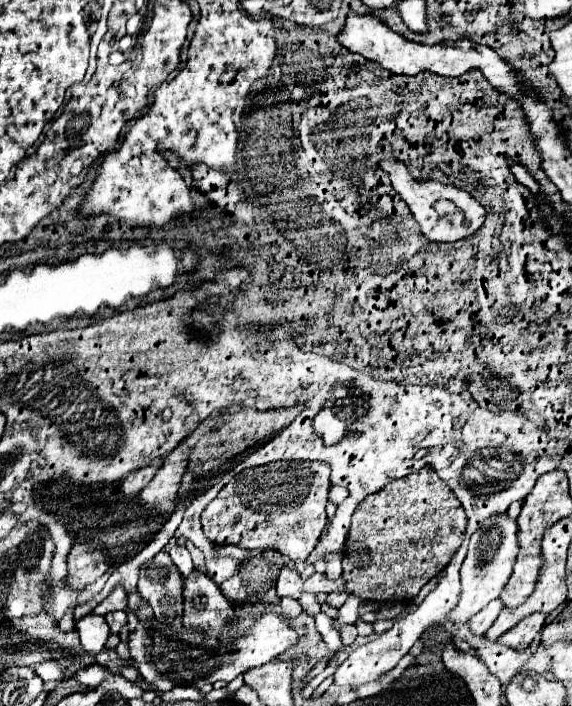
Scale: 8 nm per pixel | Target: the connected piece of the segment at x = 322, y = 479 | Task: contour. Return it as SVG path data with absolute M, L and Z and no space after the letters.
M272 462L234 476L202 512L206 538L244 548L268 546L284 556L306 560L326 526L330 468L324 462Z

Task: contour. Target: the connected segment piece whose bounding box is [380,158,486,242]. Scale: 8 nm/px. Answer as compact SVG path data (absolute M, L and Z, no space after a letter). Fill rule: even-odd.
M396 158L382 160L380 168L384 168L390 174L394 190L408 204L416 222L420 224L422 234L428 240L432 240L432 242L456 242L456 240L462 240L462 238L474 234L482 226L486 210L466 190L460 190L460 188L450 186L450 184L442 184L442 182L432 182L432 180L420 182L420 180L412 178L410 170Z

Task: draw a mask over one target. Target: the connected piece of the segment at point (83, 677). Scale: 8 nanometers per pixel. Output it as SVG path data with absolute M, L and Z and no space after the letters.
M90 666L90 668L86 668L86 670L82 670L82 672L78 672L76 676L74 676L74 680L78 680L78 682L82 682L84 686L88 686L88 688L98 688L100 686L100 682L102 682L102 678L108 674L110 670L106 670L106 668L102 668L102 666Z

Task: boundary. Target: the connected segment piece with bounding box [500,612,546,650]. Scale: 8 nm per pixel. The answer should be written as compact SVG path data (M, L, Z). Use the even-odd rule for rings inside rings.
M534 612L526 618L522 618L516 626L512 626L506 634L500 636L500 642L506 646L512 646L516 650L526 650L532 642L532 638L540 632L542 624L546 620L546 614L542 612Z

